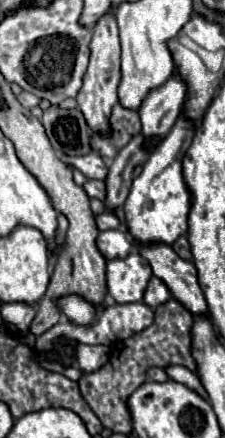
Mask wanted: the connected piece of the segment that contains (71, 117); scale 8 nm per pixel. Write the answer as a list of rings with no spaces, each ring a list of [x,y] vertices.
[[[52,105],[40,119],[52,147],[64,155],[86,155],[90,147],[90,129],[80,109],[60,109]]]

